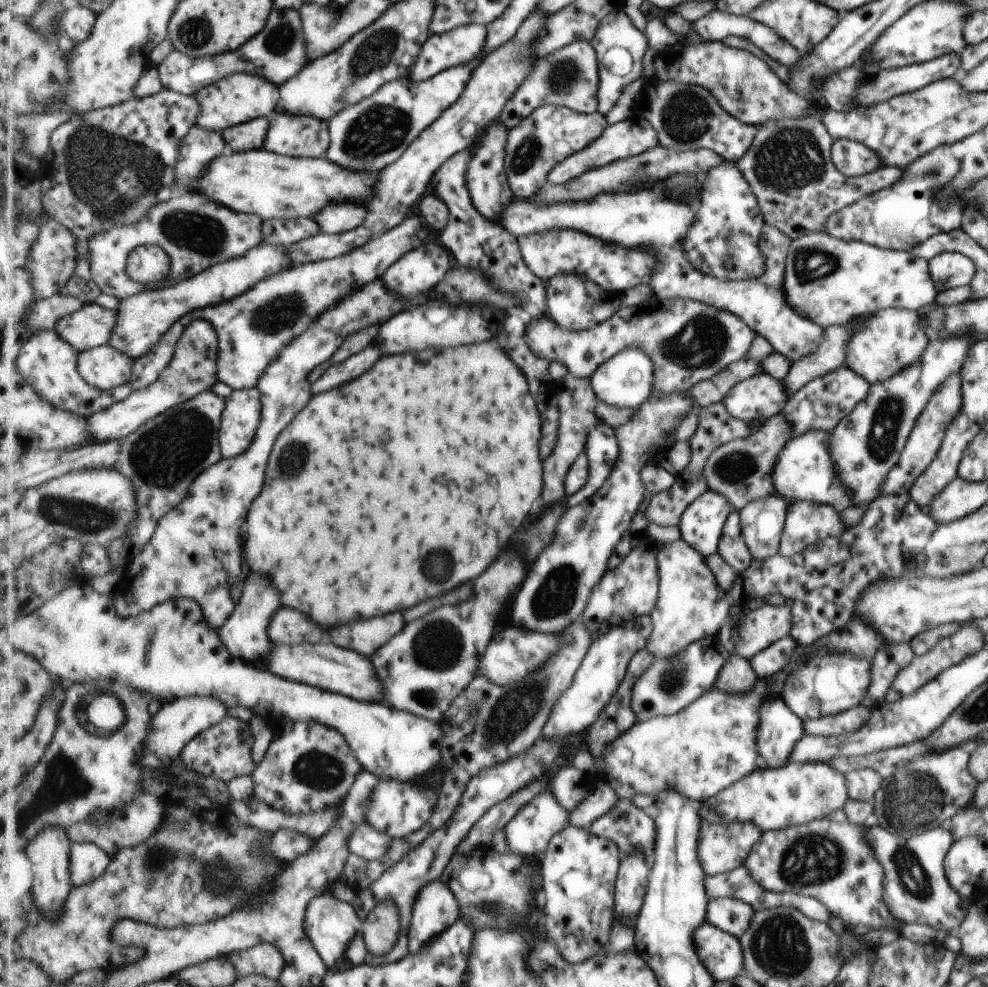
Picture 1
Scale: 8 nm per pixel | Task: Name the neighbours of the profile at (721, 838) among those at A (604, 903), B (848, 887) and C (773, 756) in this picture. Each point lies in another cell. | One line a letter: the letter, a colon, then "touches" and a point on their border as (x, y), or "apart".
A: apart
B: touches (750, 848)
C: apart

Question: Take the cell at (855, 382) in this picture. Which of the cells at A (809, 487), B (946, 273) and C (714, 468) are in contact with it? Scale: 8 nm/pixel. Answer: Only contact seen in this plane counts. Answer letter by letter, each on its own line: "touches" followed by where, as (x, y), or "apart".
A: touches (808, 431)
B: apart
C: touches (787, 422)

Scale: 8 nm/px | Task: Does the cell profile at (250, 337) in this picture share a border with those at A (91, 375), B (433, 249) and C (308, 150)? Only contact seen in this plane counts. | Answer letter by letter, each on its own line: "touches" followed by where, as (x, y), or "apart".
A: touches (132, 371)
B: touches (396, 262)
C: apart

